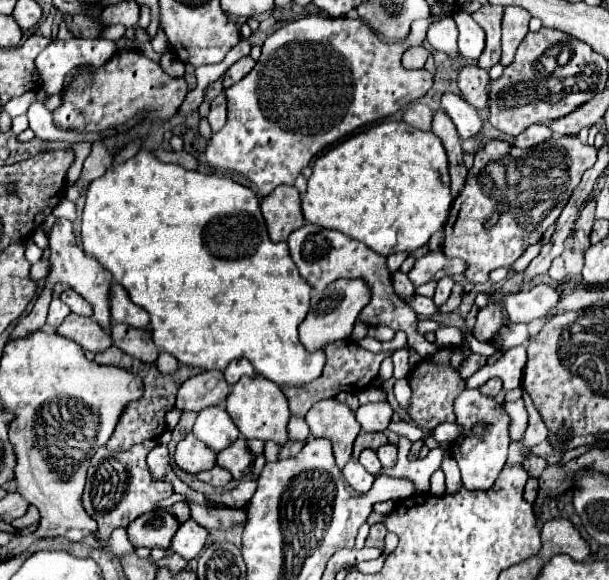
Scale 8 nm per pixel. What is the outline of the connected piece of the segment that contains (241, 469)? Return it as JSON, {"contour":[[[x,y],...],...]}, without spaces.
{"contour":[[[238,437],[230,447],[222,449],[218,453],[218,465],[228,469],[236,481],[246,477],[252,463],[254,463],[252,451],[248,449],[248,443],[246,443],[244,437]]]}

